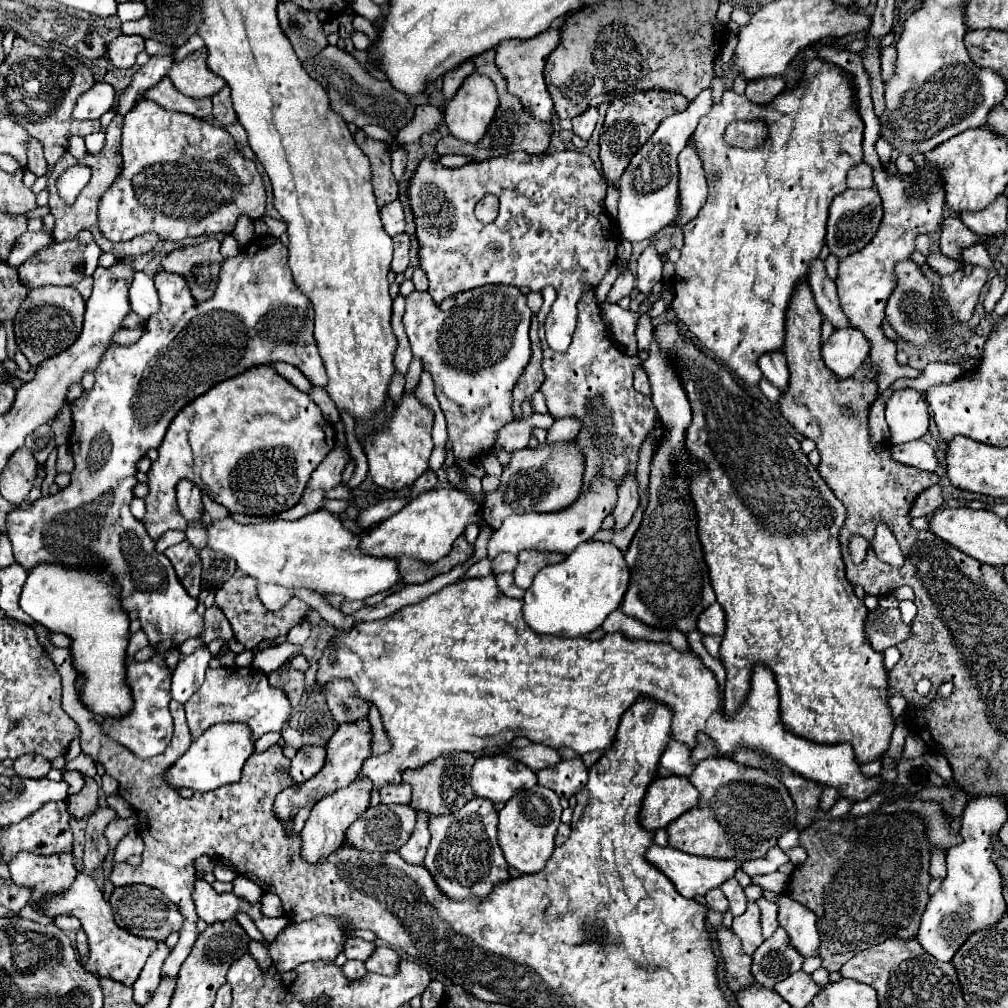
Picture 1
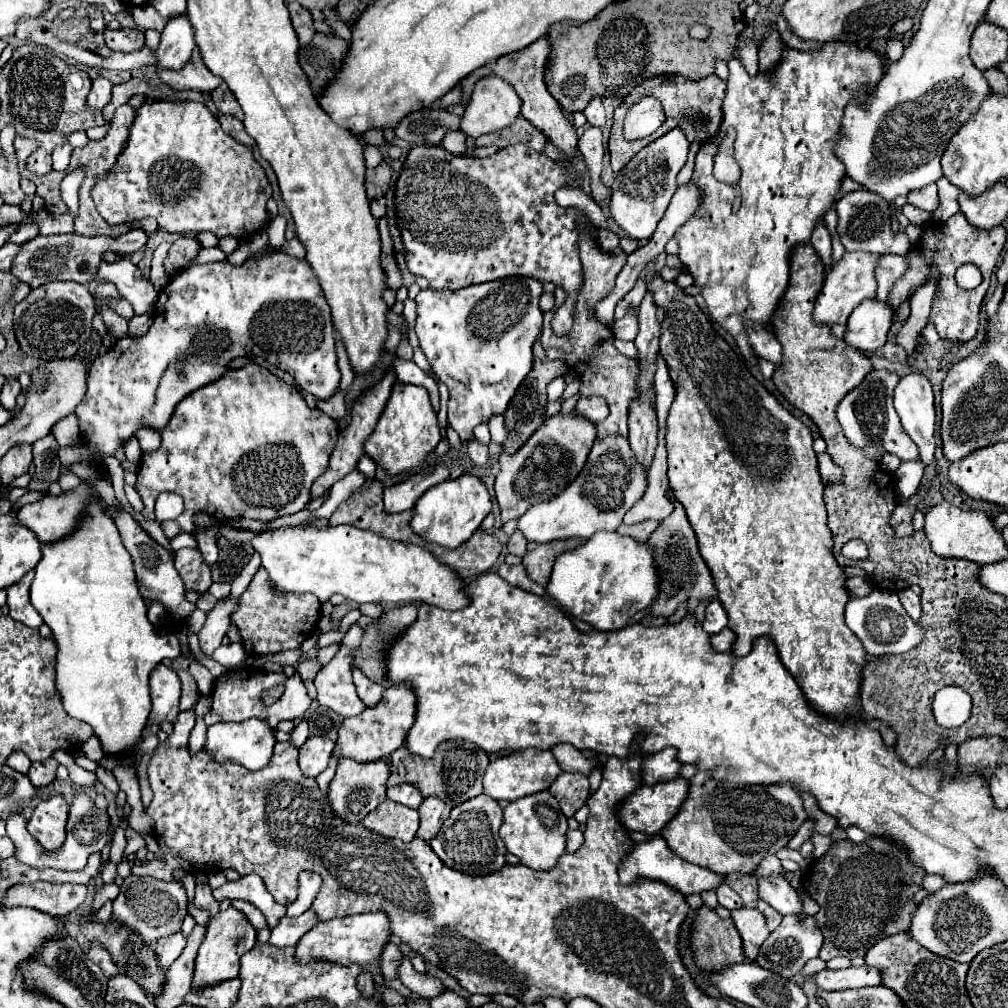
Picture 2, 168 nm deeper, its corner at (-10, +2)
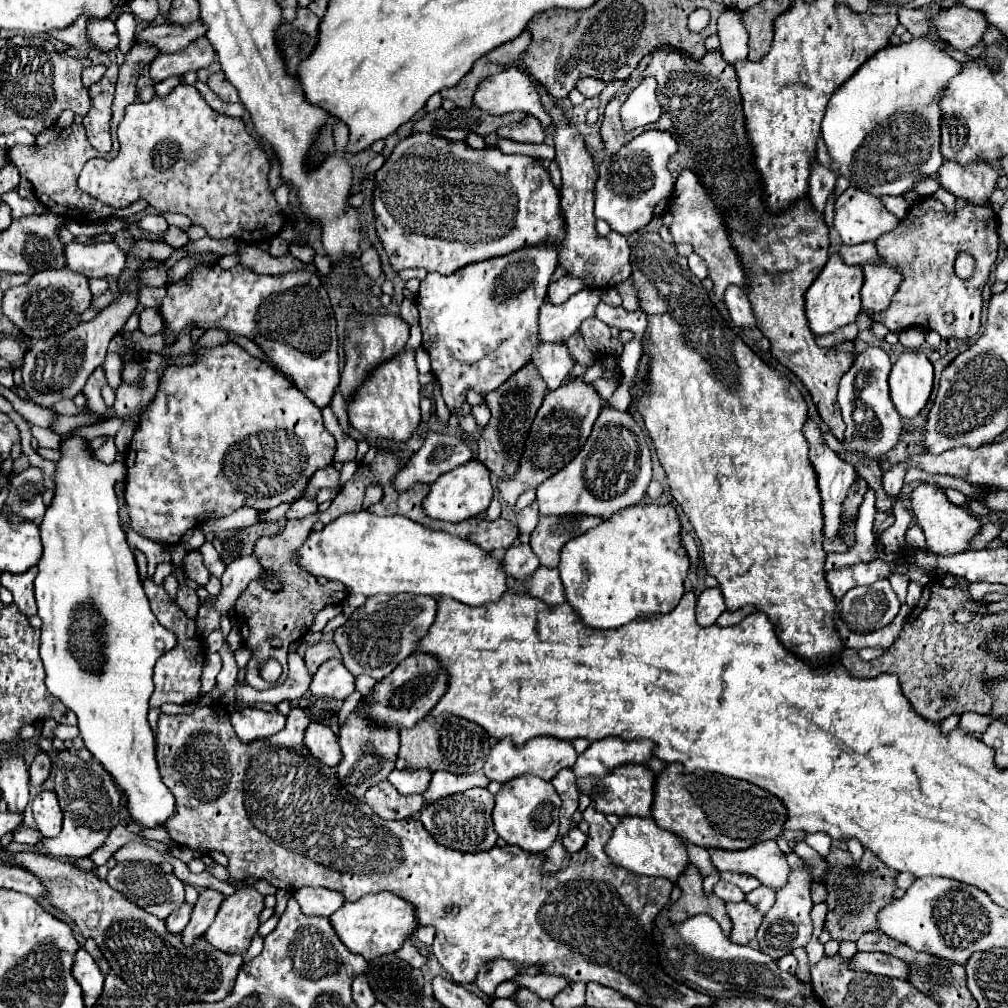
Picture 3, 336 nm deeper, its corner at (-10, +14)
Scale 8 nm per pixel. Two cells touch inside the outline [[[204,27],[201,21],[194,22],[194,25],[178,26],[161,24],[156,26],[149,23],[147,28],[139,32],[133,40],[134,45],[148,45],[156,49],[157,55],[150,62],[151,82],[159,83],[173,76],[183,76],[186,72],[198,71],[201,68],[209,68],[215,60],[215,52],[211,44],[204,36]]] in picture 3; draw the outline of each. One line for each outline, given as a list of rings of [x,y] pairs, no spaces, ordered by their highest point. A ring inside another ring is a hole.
[[[201,21],[189,26],[167,25],[166,23],[156,26],[149,23],[145,30],[135,36],[133,44],[148,45],[160,54],[173,54],[182,52],[193,40],[204,36],[204,31]]]
[[[205,36],[193,40],[182,52],[173,54],[157,53],[150,62],[151,82],[159,83],[173,76],[183,76],[186,72],[209,68],[215,60],[215,52]]]

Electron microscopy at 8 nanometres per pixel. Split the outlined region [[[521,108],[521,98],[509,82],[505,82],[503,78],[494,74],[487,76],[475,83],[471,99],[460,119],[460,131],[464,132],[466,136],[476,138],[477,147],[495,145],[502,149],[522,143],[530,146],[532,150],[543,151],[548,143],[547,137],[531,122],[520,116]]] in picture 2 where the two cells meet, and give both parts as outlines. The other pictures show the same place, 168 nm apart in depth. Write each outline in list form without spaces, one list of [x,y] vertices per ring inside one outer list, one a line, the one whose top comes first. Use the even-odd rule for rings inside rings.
[[[497,75],[487,76],[475,83],[471,99],[460,119],[460,131],[471,138],[480,138],[491,132],[504,130],[520,116],[522,101],[509,82]]]
[[[521,116],[517,117],[515,122],[504,130],[491,132],[480,136],[480,138],[476,138],[476,140],[477,147],[495,145],[499,149],[502,149],[506,146],[522,143],[537,151],[543,151],[543,148],[548,143],[548,139],[544,136],[543,132],[537,130],[531,122],[528,122],[527,119]]]

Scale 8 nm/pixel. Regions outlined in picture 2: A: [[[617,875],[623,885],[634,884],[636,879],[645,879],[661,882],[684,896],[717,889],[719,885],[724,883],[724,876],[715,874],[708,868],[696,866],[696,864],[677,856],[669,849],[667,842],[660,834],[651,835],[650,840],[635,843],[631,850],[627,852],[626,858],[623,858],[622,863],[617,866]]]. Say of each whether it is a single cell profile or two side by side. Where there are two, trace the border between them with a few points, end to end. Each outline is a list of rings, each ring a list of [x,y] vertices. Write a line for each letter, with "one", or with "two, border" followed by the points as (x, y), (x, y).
A: one

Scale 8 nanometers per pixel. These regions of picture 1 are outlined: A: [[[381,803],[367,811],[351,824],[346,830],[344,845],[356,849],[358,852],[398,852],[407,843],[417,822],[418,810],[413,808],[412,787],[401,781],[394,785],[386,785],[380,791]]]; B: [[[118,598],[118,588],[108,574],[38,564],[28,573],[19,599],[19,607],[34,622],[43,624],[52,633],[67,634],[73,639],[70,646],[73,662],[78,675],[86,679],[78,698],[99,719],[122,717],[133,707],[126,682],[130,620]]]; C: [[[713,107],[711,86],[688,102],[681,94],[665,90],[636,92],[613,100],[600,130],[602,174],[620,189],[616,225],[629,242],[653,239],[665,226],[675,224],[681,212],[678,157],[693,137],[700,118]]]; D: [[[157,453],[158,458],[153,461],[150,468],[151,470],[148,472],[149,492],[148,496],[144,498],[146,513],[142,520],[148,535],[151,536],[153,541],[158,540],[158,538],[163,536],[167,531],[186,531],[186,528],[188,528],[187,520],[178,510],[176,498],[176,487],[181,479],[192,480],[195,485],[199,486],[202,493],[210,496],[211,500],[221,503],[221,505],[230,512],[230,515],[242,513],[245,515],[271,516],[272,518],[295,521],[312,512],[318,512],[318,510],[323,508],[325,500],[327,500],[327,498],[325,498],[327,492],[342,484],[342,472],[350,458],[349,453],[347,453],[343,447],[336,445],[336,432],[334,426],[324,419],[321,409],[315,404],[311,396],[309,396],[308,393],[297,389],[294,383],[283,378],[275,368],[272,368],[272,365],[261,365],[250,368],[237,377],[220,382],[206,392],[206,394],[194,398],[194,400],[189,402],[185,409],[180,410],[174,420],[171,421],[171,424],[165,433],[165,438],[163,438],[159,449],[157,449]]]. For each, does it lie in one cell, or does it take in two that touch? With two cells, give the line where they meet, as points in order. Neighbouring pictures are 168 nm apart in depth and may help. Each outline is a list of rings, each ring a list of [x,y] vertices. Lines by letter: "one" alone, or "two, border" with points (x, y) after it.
A: two, border (381, 803), (396, 803), (410, 804)
B: one
C: two, border (690, 103), (684, 110), (668, 115), (658, 124), (646, 142), (629, 160), (617, 183)
D: two, border (335, 444), (311, 472), (302, 496), (294, 505), (283, 510), (277, 517)

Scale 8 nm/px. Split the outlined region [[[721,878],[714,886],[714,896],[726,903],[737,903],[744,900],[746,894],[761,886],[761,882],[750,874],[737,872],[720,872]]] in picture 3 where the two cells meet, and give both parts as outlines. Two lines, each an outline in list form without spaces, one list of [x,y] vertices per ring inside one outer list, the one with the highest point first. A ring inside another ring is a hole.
[[[720,872],[721,878],[720,880],[724,880],[724,882],[735,884],[738,888],[741,888],[743,893],[748,894],[752,890],[756,890],[761,886],[761,882],[754,878],[750,874],[743,874],[737,872]]]
[[[719,880],[714,886],[714,896],[721,898],[726,903],[741,902],[746,896],[741,888],[738,888],[735,884],[724,882],[724,880]]]

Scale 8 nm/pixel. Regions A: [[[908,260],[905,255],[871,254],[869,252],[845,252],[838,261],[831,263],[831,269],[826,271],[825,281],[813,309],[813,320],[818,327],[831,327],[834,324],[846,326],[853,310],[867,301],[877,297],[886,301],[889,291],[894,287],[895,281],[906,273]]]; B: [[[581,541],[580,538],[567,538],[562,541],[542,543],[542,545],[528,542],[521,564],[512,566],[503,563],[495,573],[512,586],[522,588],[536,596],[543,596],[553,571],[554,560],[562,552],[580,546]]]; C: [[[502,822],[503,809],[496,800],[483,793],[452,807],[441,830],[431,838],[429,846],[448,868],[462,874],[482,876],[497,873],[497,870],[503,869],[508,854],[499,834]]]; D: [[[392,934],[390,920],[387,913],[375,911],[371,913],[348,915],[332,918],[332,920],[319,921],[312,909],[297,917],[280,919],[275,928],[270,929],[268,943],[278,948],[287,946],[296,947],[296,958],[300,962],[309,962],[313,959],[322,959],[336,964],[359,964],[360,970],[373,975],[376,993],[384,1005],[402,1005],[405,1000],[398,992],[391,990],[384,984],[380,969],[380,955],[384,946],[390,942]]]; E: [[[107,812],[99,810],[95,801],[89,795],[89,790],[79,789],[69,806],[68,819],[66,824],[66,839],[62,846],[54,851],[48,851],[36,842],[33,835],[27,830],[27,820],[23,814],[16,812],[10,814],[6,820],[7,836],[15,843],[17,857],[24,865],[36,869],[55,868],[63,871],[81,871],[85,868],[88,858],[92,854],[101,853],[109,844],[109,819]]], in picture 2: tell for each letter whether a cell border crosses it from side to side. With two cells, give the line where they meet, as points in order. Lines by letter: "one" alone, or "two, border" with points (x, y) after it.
A: two, border (880, 255), (873, 270), (877, 286), (876, 296)
B: two, border (522, 563), (526, 574), (545, 587)
C: one
D: two, border (320, 921), (296, 943), (296, 946)
E: one

